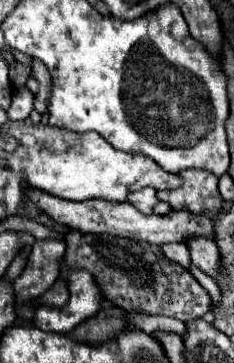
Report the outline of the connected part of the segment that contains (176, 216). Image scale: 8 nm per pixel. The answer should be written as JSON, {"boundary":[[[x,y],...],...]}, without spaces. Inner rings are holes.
{"boundary":[[[31,189],[27,193],[27,197],[57,223],[67,225],[77,231],[83,231],[83,233],[109,233],[109,235],[119,235],[119,237],[127,237],[127,239],[135,239],[135,241],[143,241],[143,243],[155,243],[155,245],[163,245],[163,243],[171,243],[171,241],[185,243],[185,239],[189,235],[199,235],[199,233],[213,235],[213,221],[209,217],[193,215],[193,213],[185,213],[185,211],[171,211],[167,215],[155,215],[155,213],[143,215],[129,203],[107,203],[107,201],[99,201],[99,199],[77,203],[77,201],[65,201],[65,199],[53,197],[49,193],[41,193],[39,189]]]}

